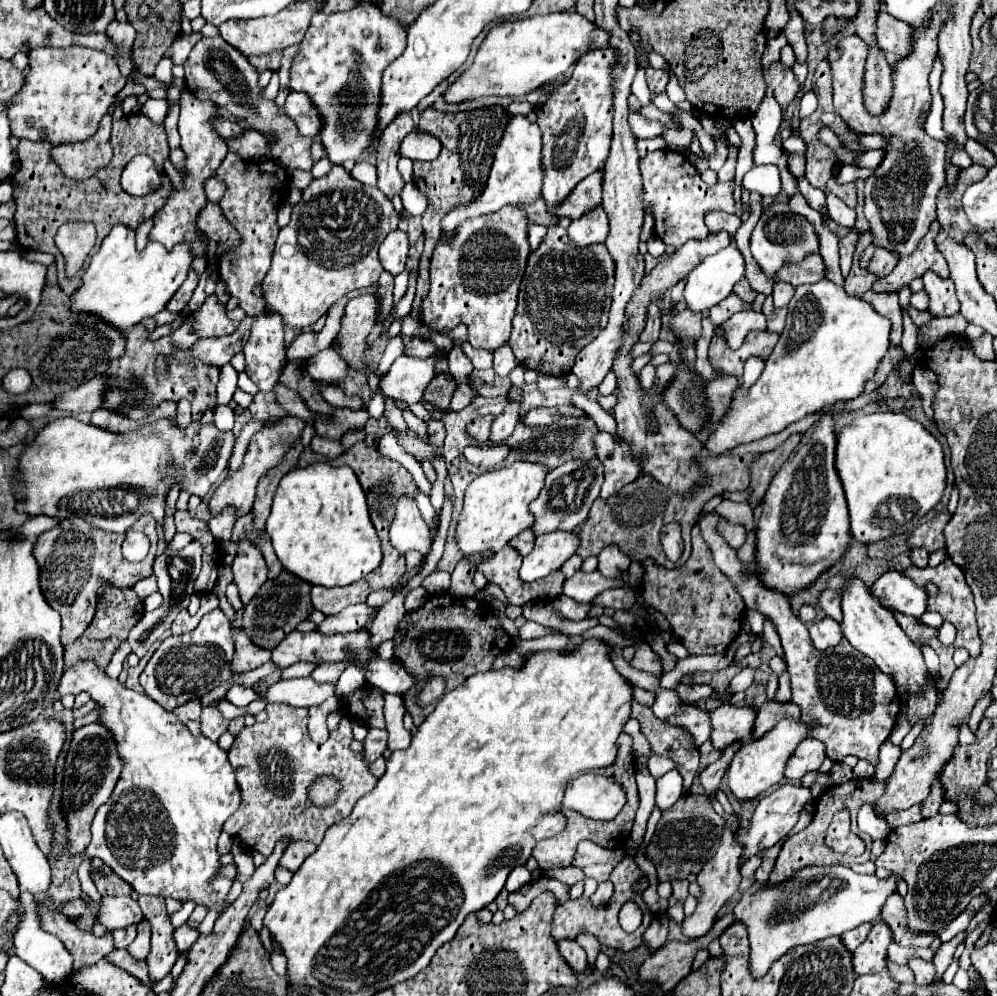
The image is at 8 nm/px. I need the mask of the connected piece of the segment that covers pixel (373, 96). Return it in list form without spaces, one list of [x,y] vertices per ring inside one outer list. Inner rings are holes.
[[[379,4],[355,6],[347,12],[323,14],[317,12],[311,18],[311,26],[301,42],[301,52],[291,68],[291,90],[301,90],[313,98],[313,106],[321,110],[321,118],[325,118],[325,130],[317,136],[323,142],[327,158],[333,164],[343,164],[345,160],[361,160],[373,146],[369,142],[369,134],[373,134],[373,122],[377,122],[377,98],[381,96],[381,74],[393,58],[401,54],[405,48],[407,32],[393,18],[383,16]]]

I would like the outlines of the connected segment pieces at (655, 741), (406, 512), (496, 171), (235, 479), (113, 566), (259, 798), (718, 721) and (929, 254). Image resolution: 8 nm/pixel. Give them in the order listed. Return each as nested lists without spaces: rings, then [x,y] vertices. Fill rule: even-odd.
[[[633,702],[631,716],[639,720],[643,734],[651,742],[651,750],[679,764],[679,772],[683,776],[683,796],[687,796],[699,768],[699,750],[693,746],[689,734],[685,734],[685,730],[677,730],[675,726],[665,726],[663,720],[655,718],[649,706],[639,702]]]
[[[409,496],[397,498],[395,504],[395,518],[391,522],[391,544],[405,554],[407,550],[419,550],[427,554],[431,550],[431,532],[425,524],[417,504]]]
[[[513,116],[505,126],[505,134],[501,142],[497,144],[495,160],[493,160],[489,178],[483,186],[483,192],[471,202],[463,202],[461,206],[455,206],[447,216],[443,216],[441,236],[449,242],[457,234],[457,228],[467,218],[493,214],[505,204],[527,206],[535,202],[539,196],[541,196],[541,130],[535,122],[529,122],[525,116]]]
[[[285,416],[285,418],[279,418],[273,426],[263,426],[259,432],[255,432],[253,438],[249,440],[249,446],[247,446],[245,456],[243,456],[243,466],[239,468],[239,472],[235,472],[231,478],[225,478],[215,488],[215,492],[213,492],[211,500],[209,500],[209,514],[217,516],[227,506],[233,506],[237,510],[237,518],[245,516],[253,506],[255,488],[257,488],[259,478],[265,474],[265,470],[277,466],[283,460],[287,448],[301,436],[303,428],[305,428],[305,420],[301,420],[297,416]]]
[[[142,514],[132,526],[132,530],[149,535],[151,550],[145,560],[141,562],[127,562],[121,556],[121,542],[125,536],[115,532],[99,530],[93,524],[85,522],[83,518],[65,518],[51,530],[43,532],[33,548],[33,556],[39,564],[39,584],[47,604],[61,614],[63,628],[61,628],[61,644],[67,646],[75,642],[85,628],[91,624],[97,604],[103,596],[105,582],[119,586],[119,588],[133,588],[139,580],[149,578],[153,574],[153,560],[157,550],[157,524],[151,514]]]
[[[277,702],[267,704],[267,712],[269,720],[263,724],[255,722],[253,726],[245,726],[229,750],[229,764],[233,766],[235,780],[241,792],[241,806],[233,814],[233,818],[223,824],[225,832],[229,832],[235,840],[247,844],[251,850],[261,852],[263,856],[269,856],[275,848],[275,842],[285,834],[289,834],[293,840],[311,840],[319,844],[323,840],[325,830],[331,824],[343,820],[351,812],[355,802],[363,794],[367,794],[377,782],[377,778],[371,776],[367,762],[361,760],[361,752],[355,754],[349,750],[349,744],[353,742],[353,720],[349,716],[343,716],[339,730],[335,730],[325,744],[315,744],[307,732],[307,708],[291,708],[287,704]],[[321,776],[333,776],[341,784],[335,802],[326,806],[317,806],[309,800],[309,786]]]
[[[721,704],[711,712],[711,744],[717,750],[729,746],[729,742],[745,742],[751,738],[755,708]]]
[[[935,220],[929,234],[921,240],[921,246],[917,246],[915,254],[909,256],[909,258],[903,258],[895,270],[877,280],[873,284],[873,292],[885,292],[885,294],[893,294],[893,292],[899,292],[903,286],[909,286],[911,280],[915,278],[921,278],[927,270],[933,270],[937,276],[941,278],[949,278],[949,268],[947,268],[947,262],[945,258],[941,256],[941,252],[937,250],[933,238],[937,236],[937,230],[939,230],[939,222]]]

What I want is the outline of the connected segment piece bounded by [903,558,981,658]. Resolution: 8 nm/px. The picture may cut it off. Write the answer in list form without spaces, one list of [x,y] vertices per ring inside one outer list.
[[[947,558],[945,562],[941,562],[935,568],[931,568],[931,566],[927,566],[927,568],[915,568],[915,566],[911,566],[911,568],[903,570],[903,574],[909,576],[921,588],[925,588],[929,582],[937,586],[939,592],[935,596],[929,594],[927,610],[929,612],[939,612],[947,622],[951,622],[957,628],[957,638],[955,638],[955,644],[953,646],[955,648],[965,648],[969,652],[969,656],[975,658],[979,654],[979,650],[981,650],[981,640],[977,638],[977,622],[975,622],[973,594],[971,594],[971,588],[967,586],[967,582],[965,582],[965,574],[961,572],[961,568],[955,566],[953,560]]]

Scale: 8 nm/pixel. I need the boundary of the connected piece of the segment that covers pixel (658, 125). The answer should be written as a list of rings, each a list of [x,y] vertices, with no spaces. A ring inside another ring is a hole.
[[[629,112],[629,124],[633,126],[633,132],[637,134],[637,138],[657,138],[667,130],[663,122],[647,120],[639,112]]]

